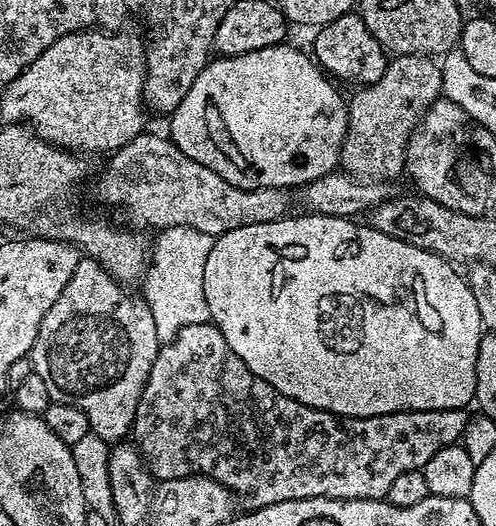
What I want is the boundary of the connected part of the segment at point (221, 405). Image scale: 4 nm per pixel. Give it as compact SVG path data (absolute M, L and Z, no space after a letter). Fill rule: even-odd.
M214 323L197 324L196 326L184 326L175 340L167 340L161 345L156 354L156 362L152 362L148 382L140 394L140 402L136 406L136 418L132 429L132 440L142 456L142 461L150 471L155 481L171 480L172 478L184 478L185 476L199 475L212 478L220 482L230 492L233 492L239 501L246 503L247 509L267 508L280 502L289 500L311 500L317 496L323 496L329 500L380 500L388 494L388 486L399 474L408 470L421 470L444 446L452 446L459 443L466 430L468 412L466 408L453 408L452 410L420 410L419 412L393 412L383 416L337 416L324 410L316 410L312 406L304 406L292 398L277 392L264 378L252 374L244 362L224 342L224 334Z

